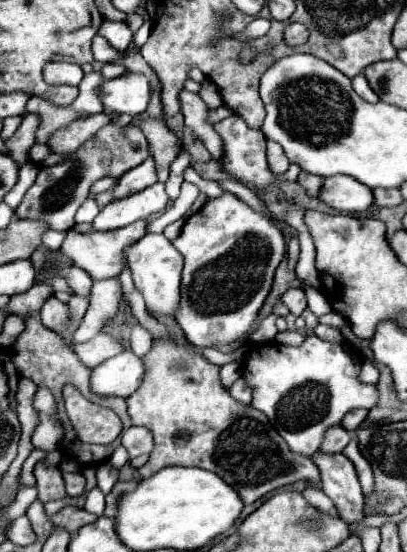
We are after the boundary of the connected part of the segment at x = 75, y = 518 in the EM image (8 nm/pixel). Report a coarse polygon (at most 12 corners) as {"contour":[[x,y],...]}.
{"contour":[[65,506],[51,516],[57,526],[75,534],[97,516],[83,508]]}

